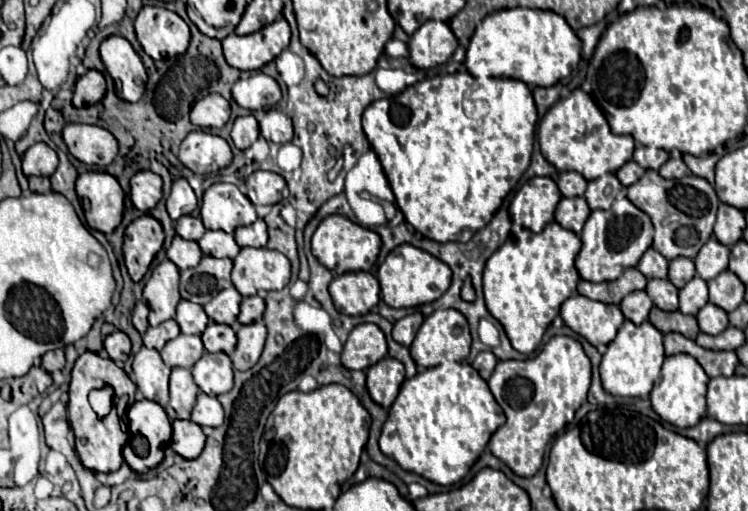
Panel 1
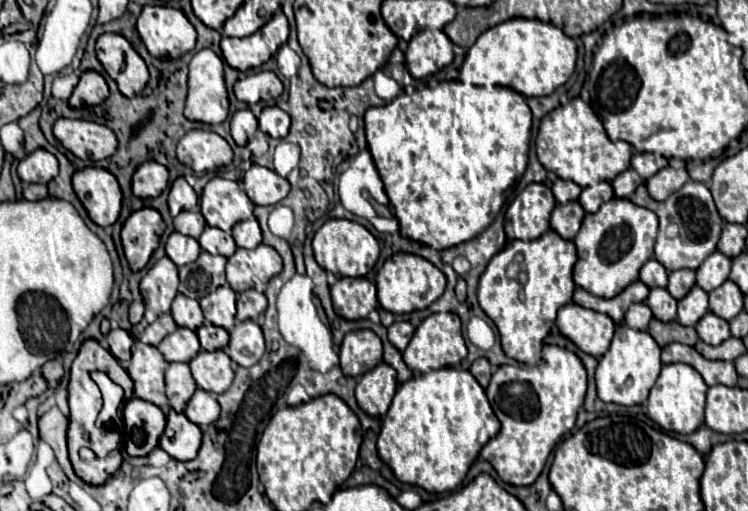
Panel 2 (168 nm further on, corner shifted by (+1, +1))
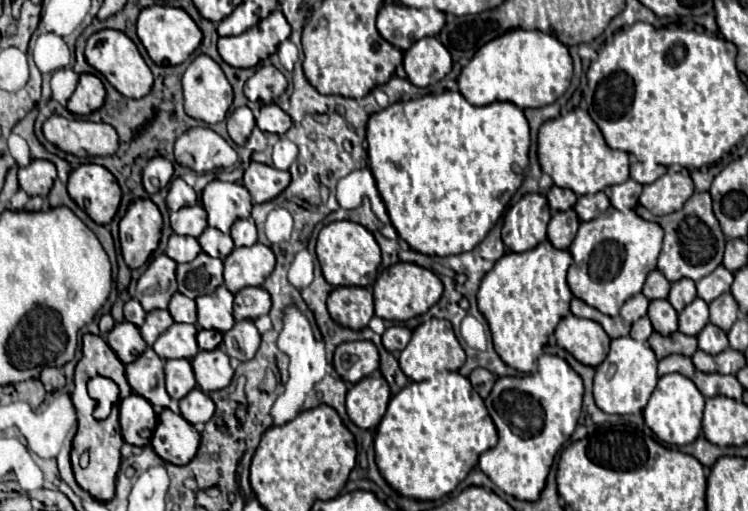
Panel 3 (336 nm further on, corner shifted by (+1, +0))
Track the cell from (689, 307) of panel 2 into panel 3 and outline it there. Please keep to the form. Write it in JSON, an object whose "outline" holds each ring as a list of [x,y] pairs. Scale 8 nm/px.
{"outline":[[[695,298],[679,312],[679,330],[683,334],[697,336],[707,322],[709,322],[709,308],[707,302],[701,298]]]}

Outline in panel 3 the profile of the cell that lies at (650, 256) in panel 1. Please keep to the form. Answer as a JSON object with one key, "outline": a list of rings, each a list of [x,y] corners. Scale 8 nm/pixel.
{"outline":[[[653,270],[649,272],[647,280],[645,280],[645,286],[643,286],[643,294],[649,298],[649,300],[655,300],[655,298],[667,298],[669,294],[669,280],[659,272],[659,270]]]}

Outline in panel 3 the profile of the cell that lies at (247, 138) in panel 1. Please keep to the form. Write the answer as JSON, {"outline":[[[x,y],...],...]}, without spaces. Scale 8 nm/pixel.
{"outline":[[[247,106],[233,110],[233,114],[227,120],[227,130],[235,144],[245,144],[253,128],[255,128],[255,118]]]}

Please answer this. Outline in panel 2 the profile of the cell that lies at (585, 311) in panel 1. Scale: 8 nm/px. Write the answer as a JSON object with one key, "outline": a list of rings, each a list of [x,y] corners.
{"outline":[[[573,301],[559,309],[555,323],[561,335],[595,359],[607,351],[615,331],[615,323],[607,315],[585,309]]]}

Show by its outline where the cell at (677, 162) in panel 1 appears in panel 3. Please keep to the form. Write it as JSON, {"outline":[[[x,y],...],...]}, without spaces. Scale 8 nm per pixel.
{"outline":[[[667,172],[655,180],[655,184],[647,184],[643,188],[639,204],[649,212],[655,212],[655,216],[663,216],[679,210],[691,194],[693,180],[687,172]]]}

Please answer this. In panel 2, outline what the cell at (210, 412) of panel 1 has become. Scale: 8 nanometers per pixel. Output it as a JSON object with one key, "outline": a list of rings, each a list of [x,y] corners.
{"outline":[[[197,389],[195,395],[189,399],[189,403],[187,403],[187,407],[185,407],[183,413],[195,425],[215,423],[219,419],[219,403],[217,403],[217,397],[213,393],[209,393],[209,391]]]}

